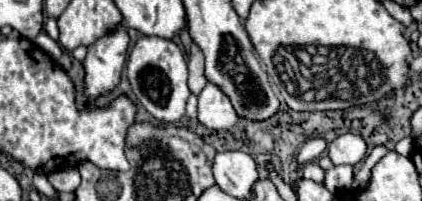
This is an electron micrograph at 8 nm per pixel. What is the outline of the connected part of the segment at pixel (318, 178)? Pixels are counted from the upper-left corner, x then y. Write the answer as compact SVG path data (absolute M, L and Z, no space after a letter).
M308 163L304 167L304 179L310 179L310 181L316 181L316 183L322 183L324 181L324 171L316 165L316 163Z

